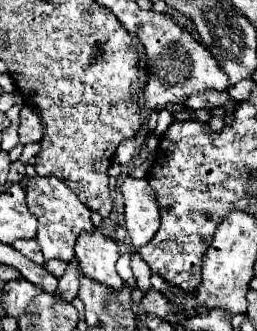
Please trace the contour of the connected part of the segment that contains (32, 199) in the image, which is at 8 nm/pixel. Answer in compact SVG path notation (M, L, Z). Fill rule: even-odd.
M35 176L29 180L29 186L25 188L25 194L29 196L29 210L37 216L39 220L39 228L37 228L37 244L41 246L41 252L45 256L45 260L63 260L63 262L71 262L73 260L73 244L77 242L81 232L95 232L95 226L89 218L89 208L77 198L77 194L73 190L69 190L59 178L55 176Z

